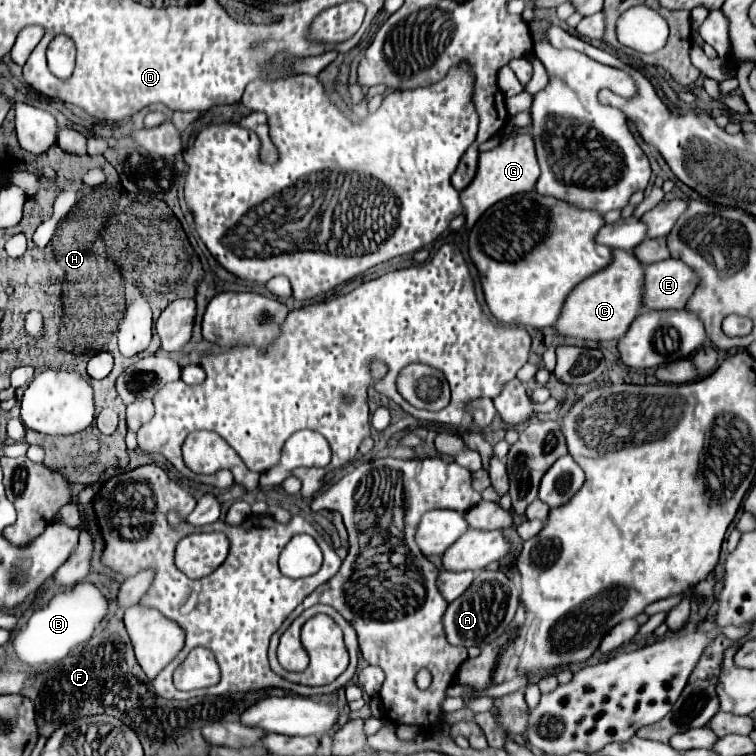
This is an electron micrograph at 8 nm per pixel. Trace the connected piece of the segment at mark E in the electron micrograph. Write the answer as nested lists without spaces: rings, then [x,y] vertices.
[[[669,258],[645,266],[645,308],[647,310],[681,310],[687,298],[697,290],[699,276],[685,262]]]

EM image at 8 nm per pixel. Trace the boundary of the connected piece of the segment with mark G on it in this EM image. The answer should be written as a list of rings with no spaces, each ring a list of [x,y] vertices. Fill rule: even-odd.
[[[529,130],[513,132],[507,138],[501,140],[501,144],[489,152],[479,154],[479,168],[473,178],[473,182],[461,192],[461,202],[465,208],[465,218],[467,218],[467,228],[471,228],[479,216],[491,208],[495,202],[519,194],[519,192],[529,192],[535,188],[535,182],[539,178],[539,164],[535,158],[535,142],[533,134]]]

